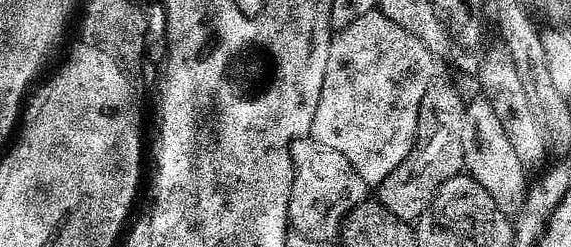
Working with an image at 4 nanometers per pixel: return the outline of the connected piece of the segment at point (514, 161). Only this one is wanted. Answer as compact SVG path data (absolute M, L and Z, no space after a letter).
M485 97L477 99L466 105L461 115L459 131L461 130L461 154L465 157L465 166L469 177L473 178L495 200L498 211L502 215L512 216L522 209L527 197L525 186L524 163L516 154L513 140L509 140L505 132L502 119L495 116L495 110Z

